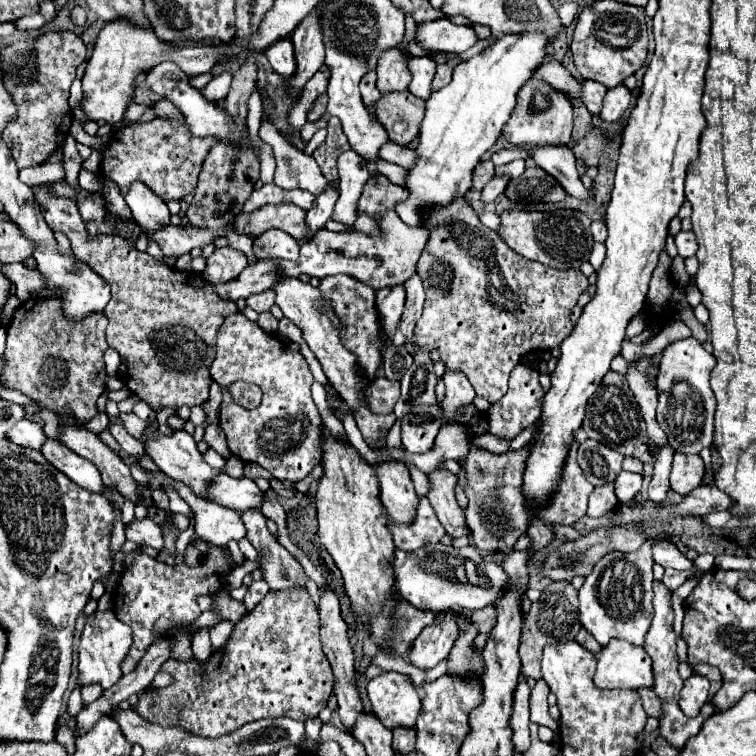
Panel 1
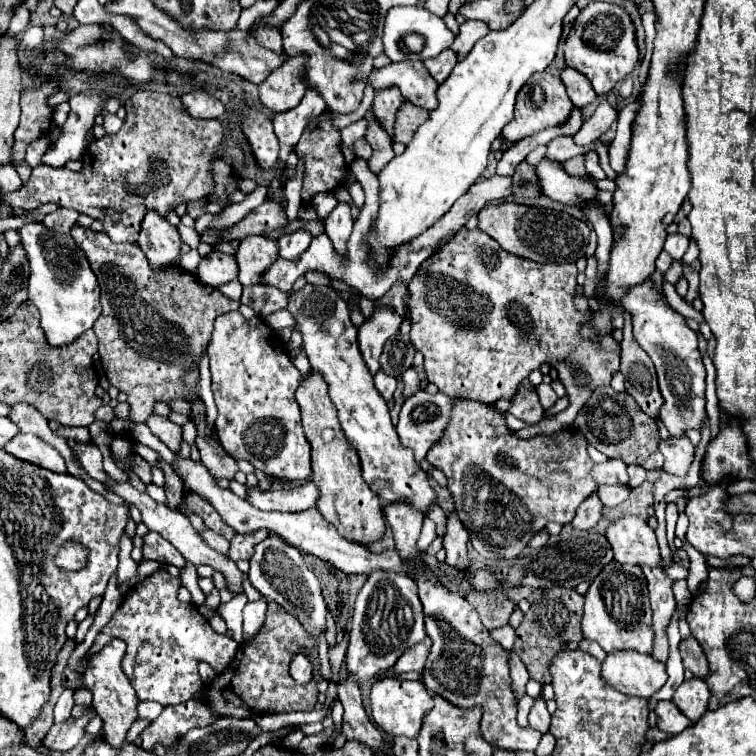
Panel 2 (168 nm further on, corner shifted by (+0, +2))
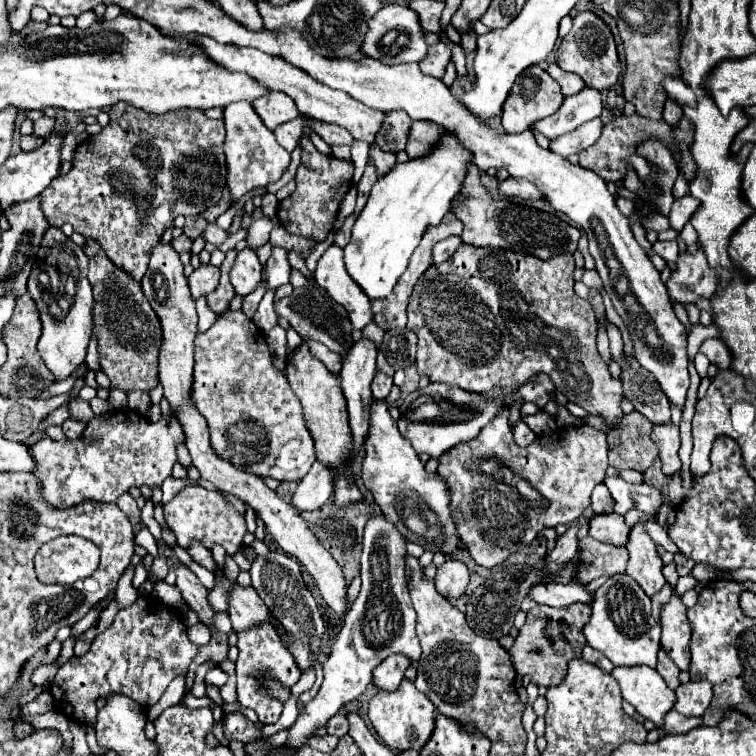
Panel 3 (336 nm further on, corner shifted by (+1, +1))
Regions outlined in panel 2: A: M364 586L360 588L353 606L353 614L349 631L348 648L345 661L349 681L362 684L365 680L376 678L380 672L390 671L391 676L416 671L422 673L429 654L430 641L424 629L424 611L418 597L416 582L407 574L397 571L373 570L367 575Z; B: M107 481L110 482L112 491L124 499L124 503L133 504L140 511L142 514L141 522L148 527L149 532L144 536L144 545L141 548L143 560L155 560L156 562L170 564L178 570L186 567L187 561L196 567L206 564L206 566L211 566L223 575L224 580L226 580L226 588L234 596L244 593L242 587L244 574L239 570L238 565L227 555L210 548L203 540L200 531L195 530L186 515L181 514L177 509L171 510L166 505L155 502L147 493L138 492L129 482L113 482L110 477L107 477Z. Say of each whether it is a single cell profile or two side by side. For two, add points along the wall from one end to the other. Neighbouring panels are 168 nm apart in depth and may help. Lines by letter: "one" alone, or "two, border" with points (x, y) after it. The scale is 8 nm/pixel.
A: two, border (426, 639), (411, 645), (393, 663), (390, 670)
B: two, border (149, 531), (156, 531), (169, 541), (187, 560)

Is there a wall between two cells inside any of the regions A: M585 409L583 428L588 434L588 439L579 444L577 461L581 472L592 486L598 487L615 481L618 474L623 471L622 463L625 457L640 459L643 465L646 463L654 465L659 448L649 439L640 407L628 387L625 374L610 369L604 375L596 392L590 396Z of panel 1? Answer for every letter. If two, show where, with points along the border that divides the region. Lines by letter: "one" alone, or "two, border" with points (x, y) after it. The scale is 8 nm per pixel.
A: two, border (588, 438), (598, 439), (625, 456)

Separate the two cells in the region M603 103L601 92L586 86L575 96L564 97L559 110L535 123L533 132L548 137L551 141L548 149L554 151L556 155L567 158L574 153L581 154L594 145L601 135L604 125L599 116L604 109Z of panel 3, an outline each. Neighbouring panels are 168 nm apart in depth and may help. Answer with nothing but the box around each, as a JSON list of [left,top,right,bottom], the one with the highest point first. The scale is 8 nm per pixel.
[[533,86,604,140],[548,118,604,158]]

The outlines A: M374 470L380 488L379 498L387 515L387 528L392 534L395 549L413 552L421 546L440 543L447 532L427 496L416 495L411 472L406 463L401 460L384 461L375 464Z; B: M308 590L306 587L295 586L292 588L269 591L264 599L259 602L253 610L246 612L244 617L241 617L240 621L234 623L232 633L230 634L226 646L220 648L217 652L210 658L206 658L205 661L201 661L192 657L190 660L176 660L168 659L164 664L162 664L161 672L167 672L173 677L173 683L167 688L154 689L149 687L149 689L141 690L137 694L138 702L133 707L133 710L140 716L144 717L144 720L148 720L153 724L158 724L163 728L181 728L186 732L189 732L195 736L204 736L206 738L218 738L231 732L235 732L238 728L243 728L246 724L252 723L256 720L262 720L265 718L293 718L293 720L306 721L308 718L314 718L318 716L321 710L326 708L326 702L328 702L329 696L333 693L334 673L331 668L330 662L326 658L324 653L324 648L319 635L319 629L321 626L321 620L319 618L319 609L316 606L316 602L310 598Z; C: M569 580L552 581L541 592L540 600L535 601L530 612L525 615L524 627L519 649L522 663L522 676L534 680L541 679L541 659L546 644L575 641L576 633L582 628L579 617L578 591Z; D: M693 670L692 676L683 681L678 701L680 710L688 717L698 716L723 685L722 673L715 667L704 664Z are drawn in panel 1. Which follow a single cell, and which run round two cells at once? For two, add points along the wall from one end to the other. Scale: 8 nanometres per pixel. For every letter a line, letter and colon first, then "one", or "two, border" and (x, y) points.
A: two, border (419, 497), (416, 501), (414, 515), (411, 520), (397, 522), (392, 517), (387, 517)
B: one
C: one
D: two, border (694, 673), (700, 673), (709, 682), (707, 702)

